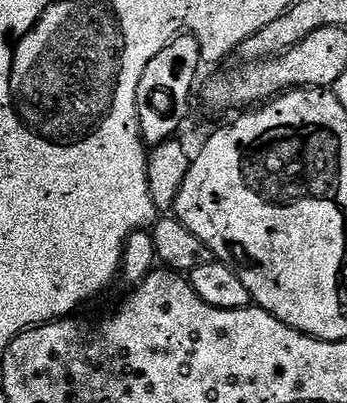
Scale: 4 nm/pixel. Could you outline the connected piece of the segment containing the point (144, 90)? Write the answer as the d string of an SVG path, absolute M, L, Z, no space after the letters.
M183 31L172 38L168 47L164 47L164 51L160 51L160 55L156 55L148 67L144 67L144 75L140 75L136 91L136 111L137 130L147 146L165 146L177 134L174 132L185 123L190 113L190 96L198 81L198 68L203 68L203 65L198 38L193 33Z

